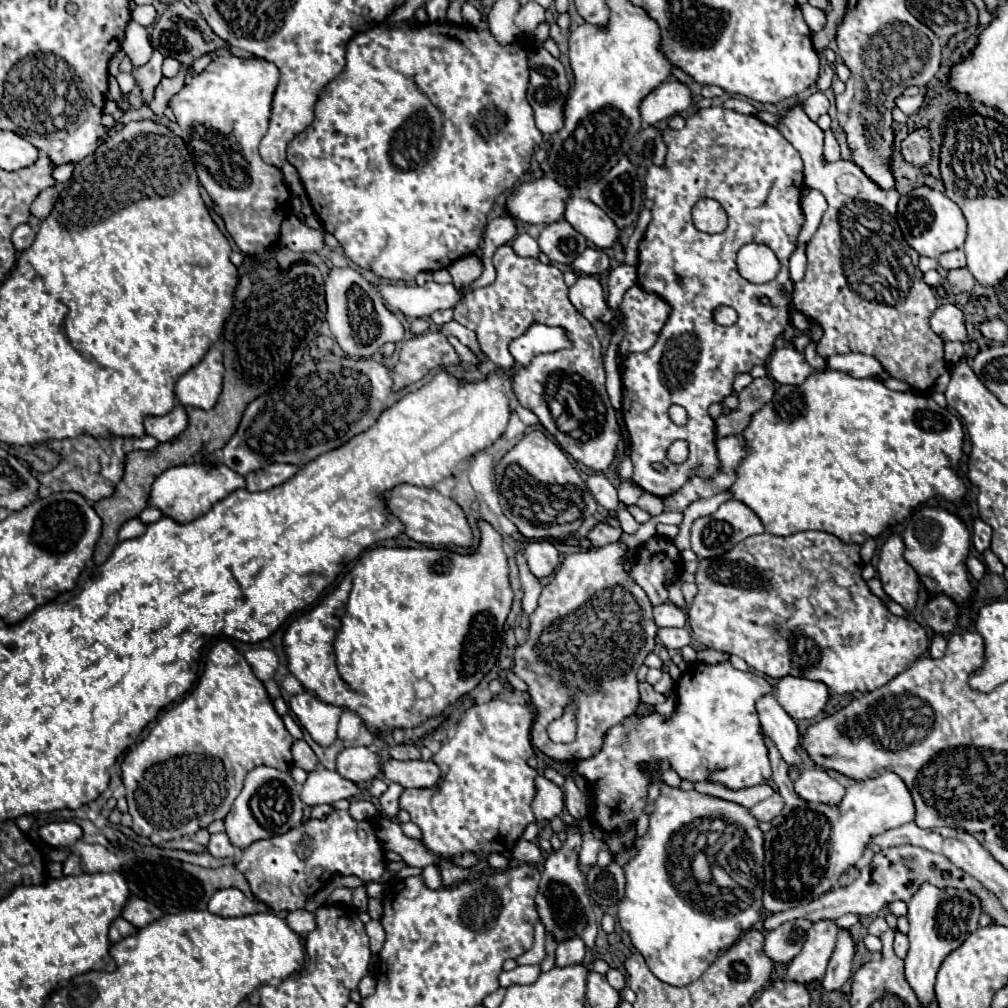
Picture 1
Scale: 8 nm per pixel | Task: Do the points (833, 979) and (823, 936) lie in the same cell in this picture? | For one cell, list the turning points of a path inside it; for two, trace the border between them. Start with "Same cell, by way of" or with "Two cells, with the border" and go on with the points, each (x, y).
Two cells, with the border (819, 983), (824, 977), (829, 959), (834, 953), (840, 928)

